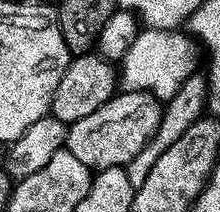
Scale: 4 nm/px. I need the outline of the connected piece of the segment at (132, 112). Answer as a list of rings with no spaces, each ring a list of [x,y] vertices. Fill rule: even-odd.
[[[119,92],[92,115],[69,126],[65,148],[92,171],[117,165],[129,166],[130,160],[140,155],[140,151],[160,127],[163,110],[163,102],[151,93]]]

